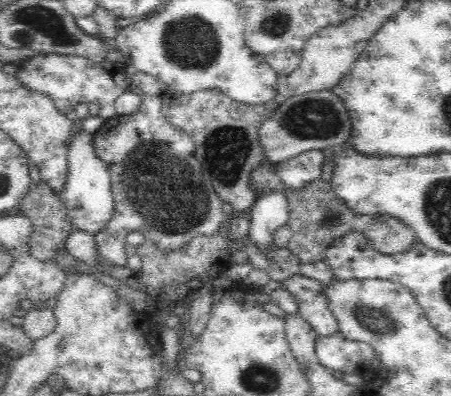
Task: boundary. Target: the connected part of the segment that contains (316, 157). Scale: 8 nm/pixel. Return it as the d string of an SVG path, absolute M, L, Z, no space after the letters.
M311 150L294 155L275 164L281 182L287 188L297 189L309 182L319 180L325 163L323 150Z

